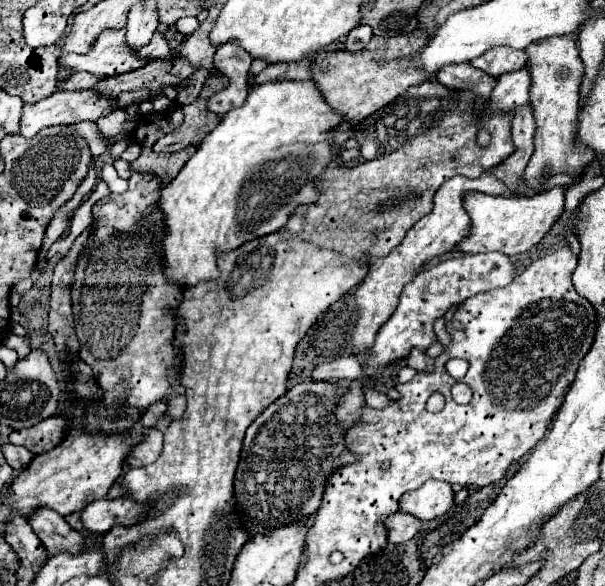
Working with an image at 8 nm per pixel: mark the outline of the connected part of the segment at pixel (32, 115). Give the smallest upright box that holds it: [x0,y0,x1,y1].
[20,90,110,138]

